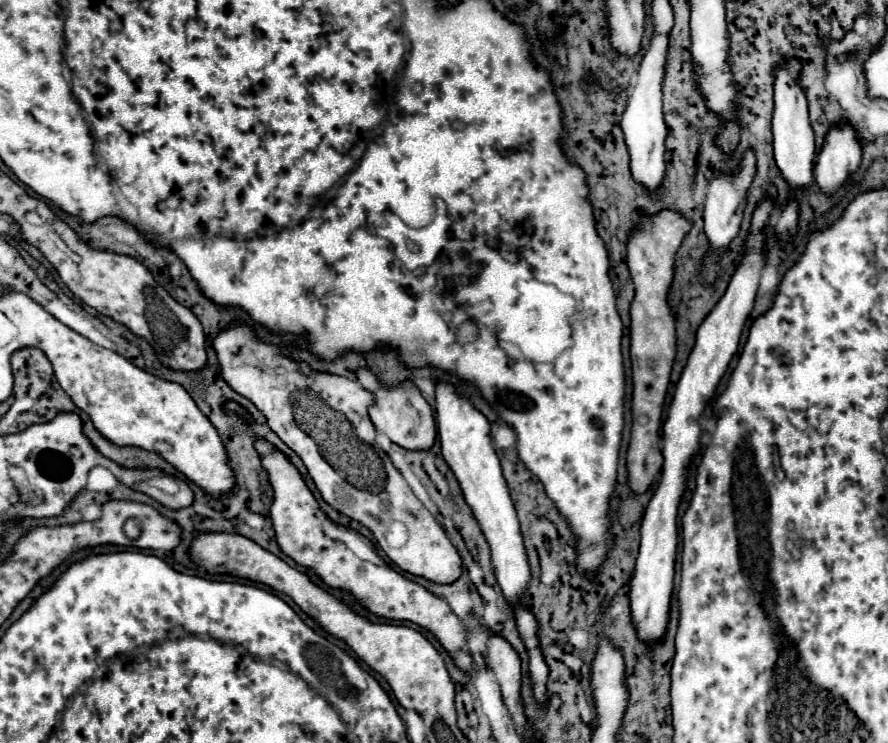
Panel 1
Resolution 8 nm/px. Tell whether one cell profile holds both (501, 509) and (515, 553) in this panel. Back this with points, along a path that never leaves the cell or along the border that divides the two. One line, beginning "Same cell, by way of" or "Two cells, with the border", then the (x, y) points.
Same cell, by way of (508, 531)

